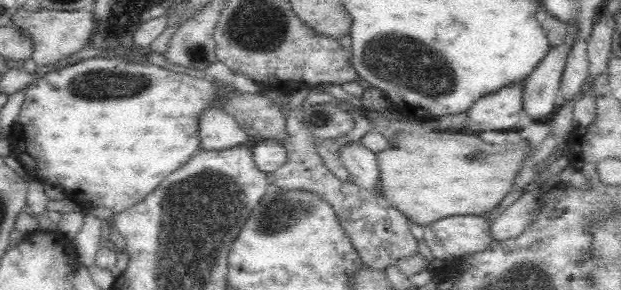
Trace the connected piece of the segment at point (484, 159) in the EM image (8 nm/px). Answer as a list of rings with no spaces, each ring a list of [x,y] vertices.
[[[369,110],[365,111],[365,114],[376,132],[389,136],[395,142],[390,149],[377,152],[381,187],[385,193],[383,200],[386,204],[399,208],[409,217],[409,221],[417,222],[421,226],[453,215],[488,215],[492,209],[502,205],[502,199],[506,199],[508,193],[512,193],[514,183],[518,185],[522,169],[532,166],[530,163],[533,157],[530,158],[530,153],[536,154],[536,146],[525,139],[518,143],[486,143],[478,133],[468,135],[426,129],[423,121],[413,121],[409,117],[404,120],[393,120],[382,110]]]

